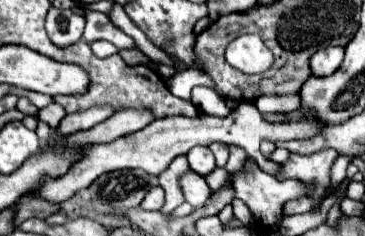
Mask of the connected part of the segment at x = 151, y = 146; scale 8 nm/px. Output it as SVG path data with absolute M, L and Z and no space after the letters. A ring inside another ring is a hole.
M240 103L232 115L228 117L210 117L200 113L198 117L164 117L164 119L156 119L154 123L150 123L146 129L138 131L138 133L130 133L124 135L112 143L102 143L102 145L92 145L84 151L84 159L74 163L70 167L70 171L64 177L58 179L50 179L46 183L42 183L42 189L38 189L36 195L44 197L50 203L62 203L66 199L70 199L76 191L90 187L94 179L98 179L102 173L110 173L116 169L144 169L150 175L160 175L164 169L168 169L168 165L172 163L174 157L178 155L186 155L192 147L198 145L210 145L210 143L234 143L246 149L246 153L256 159L259 168L265 173L276 177L280 169L280 165L271 160L264 158L260 153L260 141L288 141L288 139L306 139L306 137L314 137L314 133L318 131L318 123L310 121L310 119L300 119L296 123L266 123L260 115L260 111L256 109L256 105L250 103Z

